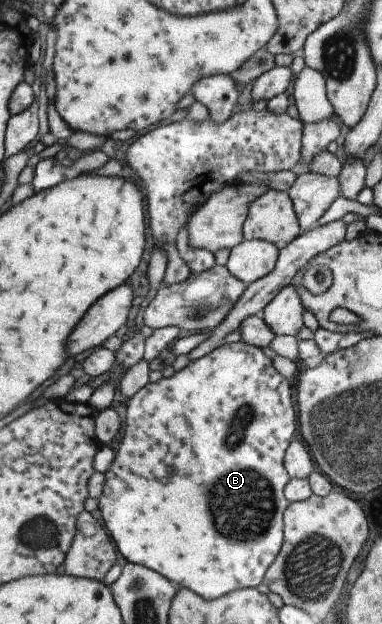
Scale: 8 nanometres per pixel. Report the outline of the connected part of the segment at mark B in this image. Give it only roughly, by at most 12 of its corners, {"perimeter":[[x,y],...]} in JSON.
{"perimeter":[[241,339],[129,397],[96,500],[207,600],[282,543],[288,380]]}

